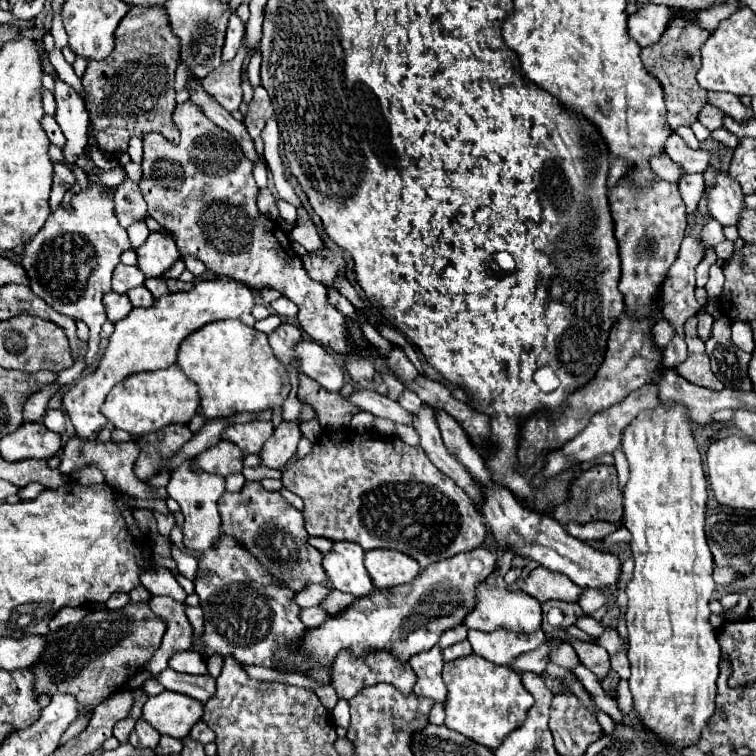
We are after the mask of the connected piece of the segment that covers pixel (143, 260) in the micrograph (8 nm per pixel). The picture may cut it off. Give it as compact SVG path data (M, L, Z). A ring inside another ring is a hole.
M152 231L144 245L136 249L138 253L138 269L146 277L162 277L178 259L180 251L172 235L162 231Z

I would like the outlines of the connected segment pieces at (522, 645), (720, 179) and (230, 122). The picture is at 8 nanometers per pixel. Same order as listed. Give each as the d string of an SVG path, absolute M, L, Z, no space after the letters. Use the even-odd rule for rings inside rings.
M468 629L468 641L476 655L484 657L490 663L510 667L518 655L542 645L546 641L546 635L542 629L536 631L536 635L524 635L506 629L498 629L492 633Z
M716 171L712 187L706 191L708 211L720 225L738 225L738 215L744 209L744 193L728 173Z
M194 81L194 89L192 89L192 97L190 97L190 99L192 99L196 105L202 107L202 111L208 115L208 119L212 119L216 125L220 125L222 129L226 129L228 133L234 135L234 139L240 143L242 153L244 153L252 163L264 161L264 157L256 153L254 141L252 141L252 137L248 135L244 123L236 121L236 119L234 119L228 111L224 111L214 99L210 99L210 97L204 93L200 81Z

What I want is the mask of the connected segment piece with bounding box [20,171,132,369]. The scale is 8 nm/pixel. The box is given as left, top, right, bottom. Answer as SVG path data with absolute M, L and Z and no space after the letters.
M86 171L90 185L70 199L70 209L60 203L56 211L48 215L44 227L24 243L22 267L28 275L30 289L44 299L54 311L72 319L82 319L90 327L88 351L84 357L86 369L98 357L100 327L106 321L106 309L102 295L108 293L114 267L120 263L120 255L132 249L126 229L120 227L114 211L114 191L102 185L94 171Z

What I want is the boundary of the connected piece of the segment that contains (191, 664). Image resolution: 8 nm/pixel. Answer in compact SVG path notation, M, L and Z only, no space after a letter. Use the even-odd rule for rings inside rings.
M188 649L188 651L182 651L182 653L176 653L170 663L168 663L174 671L180 671L180 673L190 673L190 675L206 675L206 661L202 659L202 655L194 653L194 649Z

